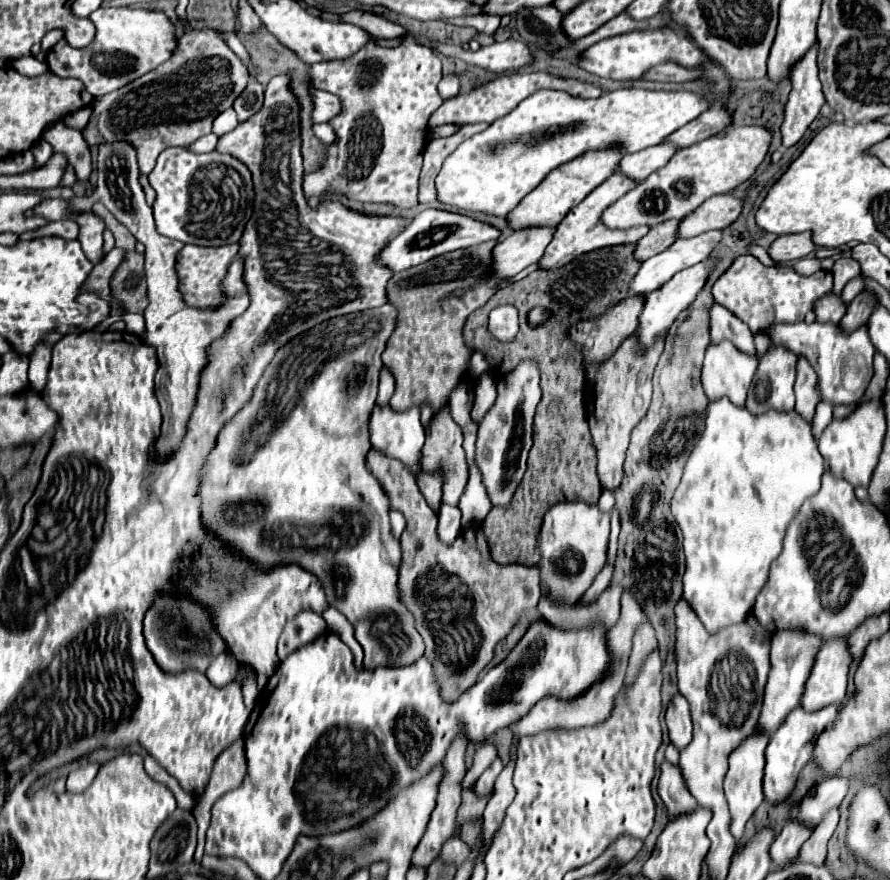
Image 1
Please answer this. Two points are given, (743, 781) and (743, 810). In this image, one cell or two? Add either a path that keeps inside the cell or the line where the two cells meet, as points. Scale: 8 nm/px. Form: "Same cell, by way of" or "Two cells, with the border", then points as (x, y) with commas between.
Same cell, by way of (741, 807)

